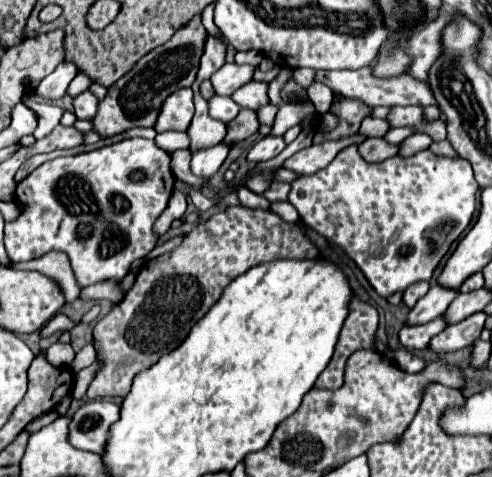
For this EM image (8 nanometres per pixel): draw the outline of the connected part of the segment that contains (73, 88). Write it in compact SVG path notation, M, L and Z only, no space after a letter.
M79 72L79 74L71 80L71 84L67 86L67 94L69 94L71 98L75 98L75 96L79 96L81 92L85 92L89 86L91 86L91 80L89 80L85 74Z

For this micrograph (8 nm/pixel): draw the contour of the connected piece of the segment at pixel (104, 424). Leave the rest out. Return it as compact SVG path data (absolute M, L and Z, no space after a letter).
M89 400L71 418L69 444L79 450L103 452L109 424L119 418L119 406L109 400Z

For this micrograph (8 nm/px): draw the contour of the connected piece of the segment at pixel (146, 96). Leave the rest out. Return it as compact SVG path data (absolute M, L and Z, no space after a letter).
M195 16L185 28L177 30L171 40L147 52L127 74L123 74L111 88L107 88L107 96L103 98L103 102L99 102L97 116L93 118L93 130L99 136L107 138L133 126L155 126L159 110L167 96L181 88L189 88L195 82L203 44L205 30L201 24L201 16Z

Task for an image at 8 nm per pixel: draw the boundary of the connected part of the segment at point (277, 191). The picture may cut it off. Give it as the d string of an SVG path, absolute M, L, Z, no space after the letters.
M273 182L265 192L263 196L269 200L269 202L277 202L277 200L287 200L287 194L289 194L289 184L287 182Z

